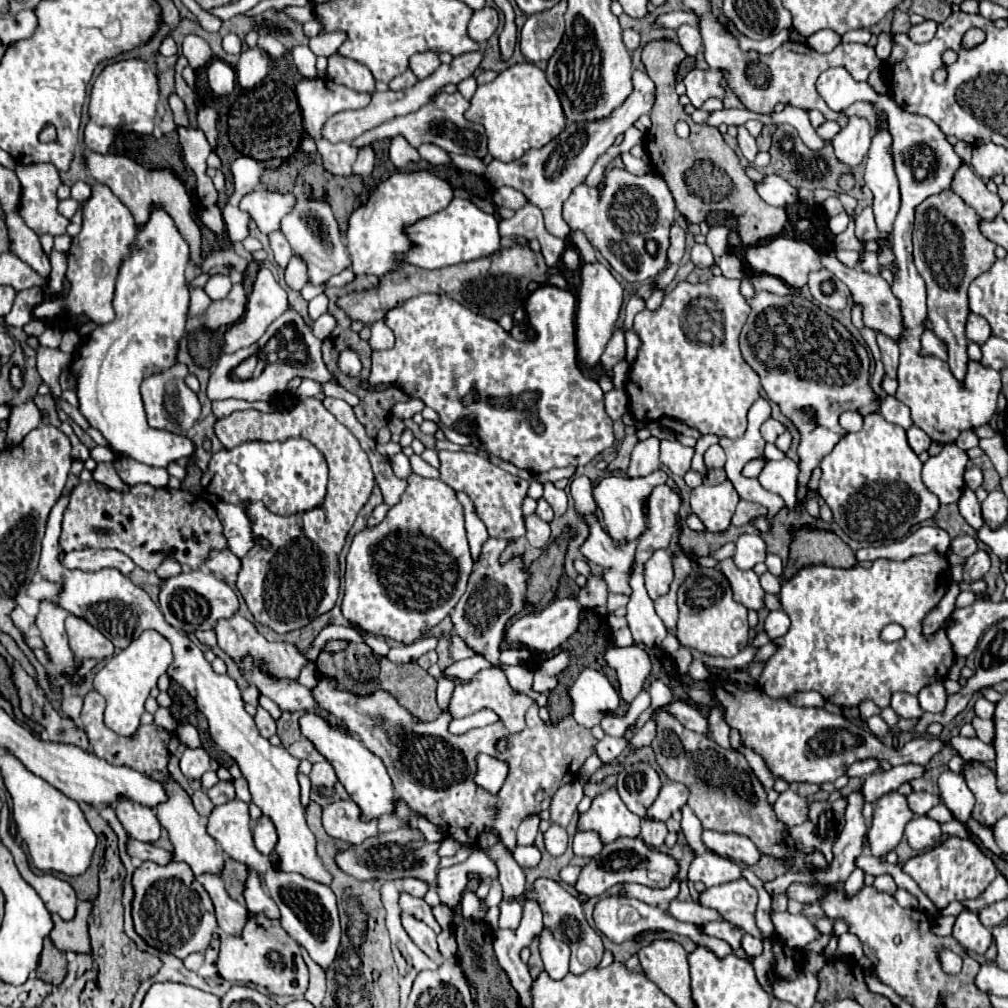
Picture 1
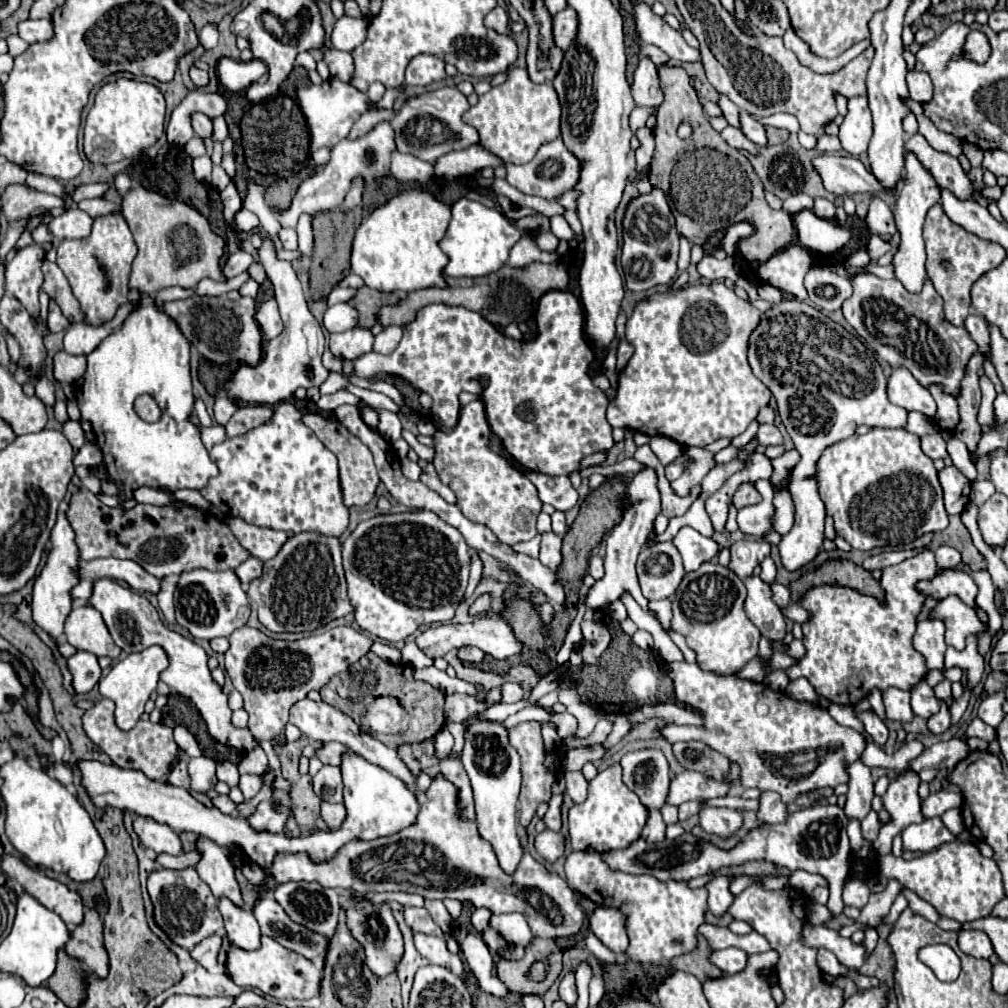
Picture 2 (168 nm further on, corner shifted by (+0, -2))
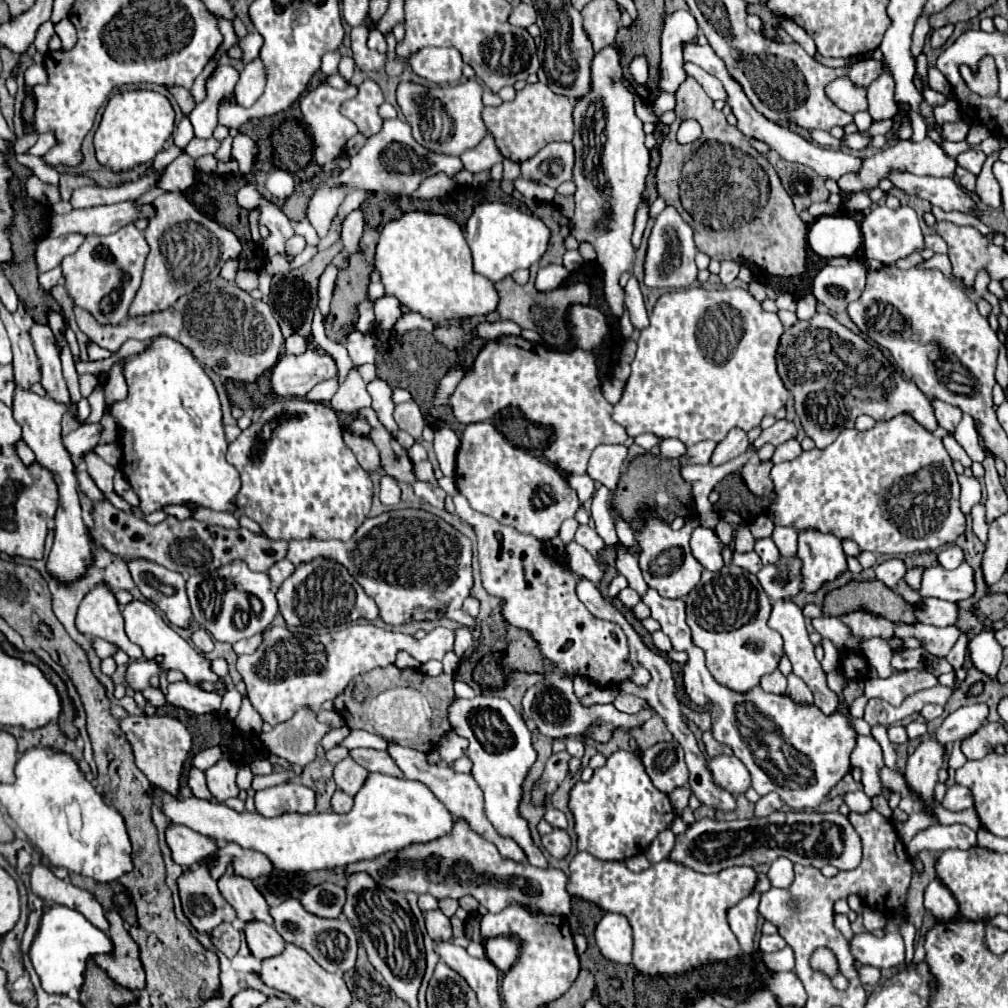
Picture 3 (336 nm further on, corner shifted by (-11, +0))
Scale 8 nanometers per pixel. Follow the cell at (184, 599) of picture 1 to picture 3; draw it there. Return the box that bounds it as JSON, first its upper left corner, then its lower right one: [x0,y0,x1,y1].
[186,561,278,643]

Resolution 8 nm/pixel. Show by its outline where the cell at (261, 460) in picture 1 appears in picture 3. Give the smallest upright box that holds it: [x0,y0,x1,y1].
[228,399,372,541]

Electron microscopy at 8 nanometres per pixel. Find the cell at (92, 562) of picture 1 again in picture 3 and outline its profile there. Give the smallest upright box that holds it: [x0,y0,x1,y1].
[128,559,194,629]

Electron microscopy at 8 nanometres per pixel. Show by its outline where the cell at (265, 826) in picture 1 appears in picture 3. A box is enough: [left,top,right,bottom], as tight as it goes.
[256,783,316,817]

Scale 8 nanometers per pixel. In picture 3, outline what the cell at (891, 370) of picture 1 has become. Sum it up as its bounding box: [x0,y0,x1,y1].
[932,399,962,433]

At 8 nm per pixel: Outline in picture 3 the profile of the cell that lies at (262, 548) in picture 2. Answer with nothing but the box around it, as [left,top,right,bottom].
[288,509,478,631]

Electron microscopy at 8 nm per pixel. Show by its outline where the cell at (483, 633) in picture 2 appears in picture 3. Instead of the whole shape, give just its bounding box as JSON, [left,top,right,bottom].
[236,623,454,727]

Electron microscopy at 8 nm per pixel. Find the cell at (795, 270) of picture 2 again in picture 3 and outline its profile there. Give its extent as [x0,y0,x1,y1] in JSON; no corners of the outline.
[796,295,816,321]

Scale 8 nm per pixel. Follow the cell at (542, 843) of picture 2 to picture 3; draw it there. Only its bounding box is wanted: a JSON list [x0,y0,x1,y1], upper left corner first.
[542,829,570,859]

